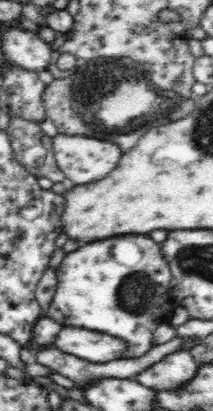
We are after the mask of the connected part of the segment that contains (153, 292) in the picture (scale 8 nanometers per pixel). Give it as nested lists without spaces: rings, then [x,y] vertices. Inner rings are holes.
[[[119,235],[119,237],[87,243],[83,247],[80,245],[77,251],[67,253],[63,263],[60,263],[55,270],[58,280],[57,293],[53,295],[53,301],[47,309],[47,315],[51,319],[55,319],[61,325],[101,331],[123,339],[127,343],[127,351],[123,355],[125,359],[143,358],[143,355],[152,349],[152,333],[162,323],[149,323],[149,317],[155,305],[163,305],[165,297],[173,295],[170,291],[173,274],[161,255],[159,245],[153,239],[143,235]],[[113,311],[121,311],[121,313],[113,319]]]

